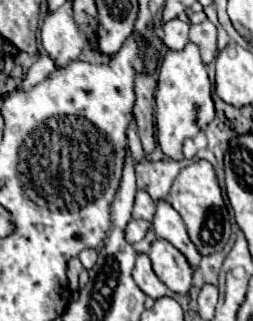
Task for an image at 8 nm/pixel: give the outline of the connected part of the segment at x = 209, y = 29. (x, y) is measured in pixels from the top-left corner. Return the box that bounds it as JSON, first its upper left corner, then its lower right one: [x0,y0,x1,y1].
[189,19,217,63]

